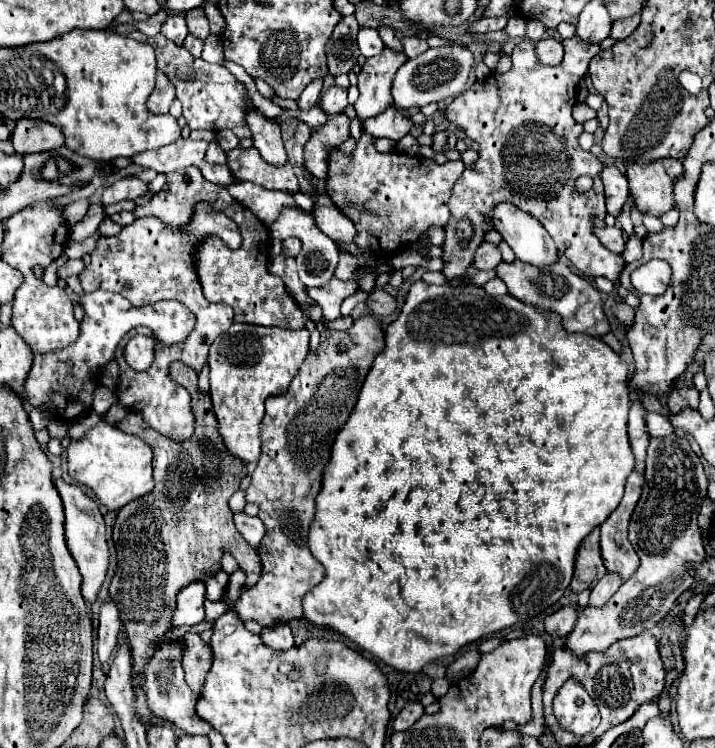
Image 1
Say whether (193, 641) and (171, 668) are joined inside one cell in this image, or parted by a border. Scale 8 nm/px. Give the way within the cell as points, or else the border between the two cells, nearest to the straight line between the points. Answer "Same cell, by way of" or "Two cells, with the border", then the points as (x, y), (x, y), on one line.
Two cells, with the border (177, 641), (183, 645), (182, 666), (185, 674), (185, 681), (187, 682), (187, 685), (197, 695), (199, 695)

